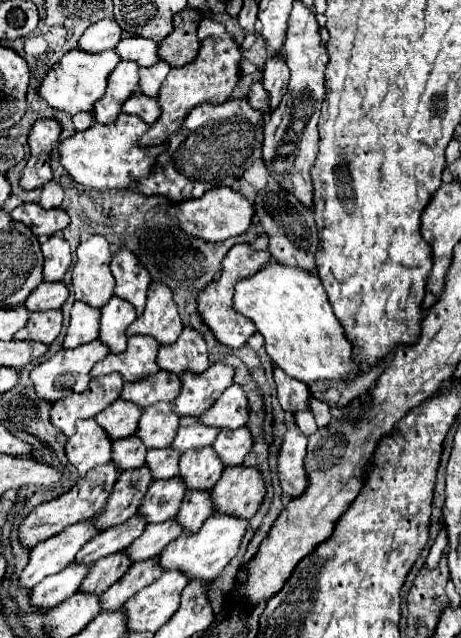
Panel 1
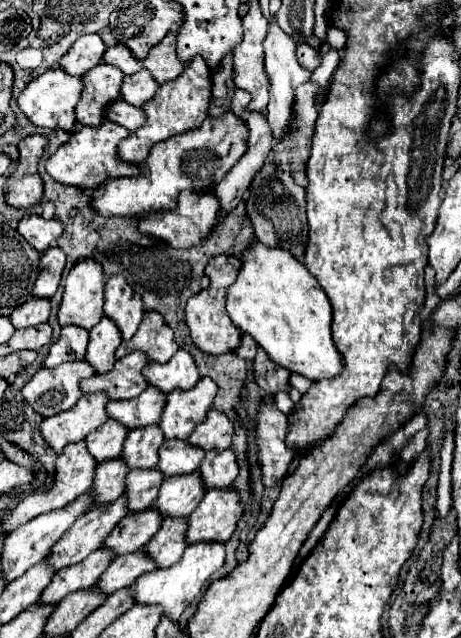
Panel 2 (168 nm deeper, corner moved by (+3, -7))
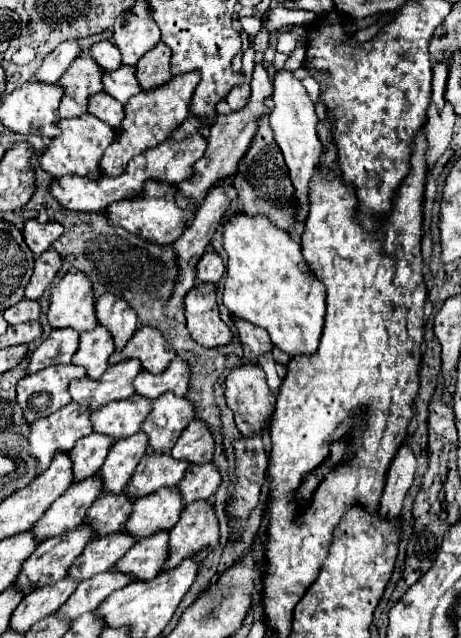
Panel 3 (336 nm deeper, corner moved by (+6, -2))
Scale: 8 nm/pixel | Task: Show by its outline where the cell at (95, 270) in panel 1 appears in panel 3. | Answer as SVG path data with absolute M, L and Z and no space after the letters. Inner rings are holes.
M66 273L64 279L50 291L48 323L52 329L70 327L78 333L92 331L98 321L94 315L94 293L86 275Z

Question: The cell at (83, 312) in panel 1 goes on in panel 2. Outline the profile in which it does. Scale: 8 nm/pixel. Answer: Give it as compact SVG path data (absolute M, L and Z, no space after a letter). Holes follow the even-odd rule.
M73 324L63 326L61 336L57 342L53 342L43 366L55 368L55 366L69 362L69 360L83 360L85 350L87 350L87 342L89 342L89 332L85 328L77 328Z

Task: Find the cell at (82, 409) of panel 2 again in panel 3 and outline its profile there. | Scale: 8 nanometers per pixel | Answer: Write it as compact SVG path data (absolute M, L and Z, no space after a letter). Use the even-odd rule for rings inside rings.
M68 403L62 411L34 421L28 435L28 453L36 461L36 473L40 475L46 471L56 453L68 453L78 439L90 433L90 413L82 415L74 403Z

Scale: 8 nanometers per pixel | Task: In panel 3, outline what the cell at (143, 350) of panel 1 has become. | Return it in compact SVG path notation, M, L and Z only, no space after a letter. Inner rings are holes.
M134 359L126 361L126 363L118 363L114 367L108 367L104 371L104 375L96 381L92 379L76 379L70 381L70 395L72 401L78 403L80 411L96 411L104 405L108 405L110 401L122 401L122 399L130 399L134 395L134 387L130 387L130 383L134 381L134 377L140 373L138 363L134 363Z

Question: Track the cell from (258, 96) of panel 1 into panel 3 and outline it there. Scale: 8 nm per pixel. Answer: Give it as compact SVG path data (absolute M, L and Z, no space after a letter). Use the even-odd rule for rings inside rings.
M242 83L242 85L232 87L232 91L226 97L226 103L230 105L232 111L238 111L238 109L242 109L248 103L248 97L250 97L250 85Z

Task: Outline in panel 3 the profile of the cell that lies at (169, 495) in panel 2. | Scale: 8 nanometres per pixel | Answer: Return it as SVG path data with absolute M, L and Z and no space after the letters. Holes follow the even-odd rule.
M158 491L158 495L150 495L150 499L138 499L134 509L124 523L124 533L142 539L150 537L158 531L170 531L182 511L182 501L176 491Z

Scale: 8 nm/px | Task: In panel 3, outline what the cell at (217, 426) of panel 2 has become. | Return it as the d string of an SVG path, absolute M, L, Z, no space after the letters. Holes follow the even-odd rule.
M194 421L186 427L186 431L180 435L174 449L170 451L174 459L184 459L196 465L210 463L212 453L214 453L214 437L210 435L210 431L206 431L206 427L202 427L202 423Z

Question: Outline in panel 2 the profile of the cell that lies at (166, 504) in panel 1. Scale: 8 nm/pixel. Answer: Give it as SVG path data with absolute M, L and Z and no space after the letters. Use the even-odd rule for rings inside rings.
M153 506L129 514L117 524L117 528L113 528L113 532L107 536L103 546L113 550L115 556L141 550L155 536L157 528L161 528L161 520L163 512Z

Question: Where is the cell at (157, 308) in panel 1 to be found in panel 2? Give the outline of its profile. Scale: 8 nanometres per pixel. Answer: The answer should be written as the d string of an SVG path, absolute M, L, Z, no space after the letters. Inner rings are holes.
M155 310L145 312L143 322L139 324L137 336L133 340L123 342L117 348L117 358L125 356L131 350L143 350L153 362L169 362L169 358L179 350L173 330L167 326L163 316Z

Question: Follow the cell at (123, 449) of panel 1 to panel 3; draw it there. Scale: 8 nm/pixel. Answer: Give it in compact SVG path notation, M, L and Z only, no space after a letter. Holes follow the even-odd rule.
M98 475L84 479L78 485L72 485L66 495L60 495L54 505L46 511L46 515L34 523L34 539L42 543L42 539L64 535L66 531L78 527L88 511L88 507L102 493L102 483Z

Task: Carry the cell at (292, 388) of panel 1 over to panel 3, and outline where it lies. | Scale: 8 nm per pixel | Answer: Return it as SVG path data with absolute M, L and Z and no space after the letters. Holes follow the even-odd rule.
M234 317L234 325L238 329L246 361L258 361L260 355L264 355L266 351L272 351L270 335L266 335L266 329L258 327L250 321L238 319L238 317Z

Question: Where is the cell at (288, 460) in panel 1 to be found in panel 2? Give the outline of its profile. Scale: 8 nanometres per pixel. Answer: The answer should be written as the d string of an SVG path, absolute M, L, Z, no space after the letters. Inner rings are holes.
M261 406L257 418L257 444L259 444L259 462L263 472L263 484L267 488L279 486L285 476L291 472L297 452L285 444L289 432L289 418L279 412L275 406Z

